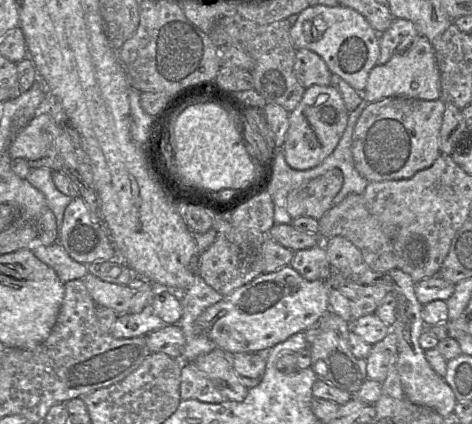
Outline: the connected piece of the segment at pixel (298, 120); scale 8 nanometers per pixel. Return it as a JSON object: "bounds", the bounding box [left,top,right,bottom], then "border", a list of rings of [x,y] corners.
{"bounds":[282,85,349,170],"border":[[[312,85],[289,114],[289,128],[282,146],[287,164],[296,170],[318,166],[337,146],[348,122],[349,112],[340,93],[331,85]]]}

